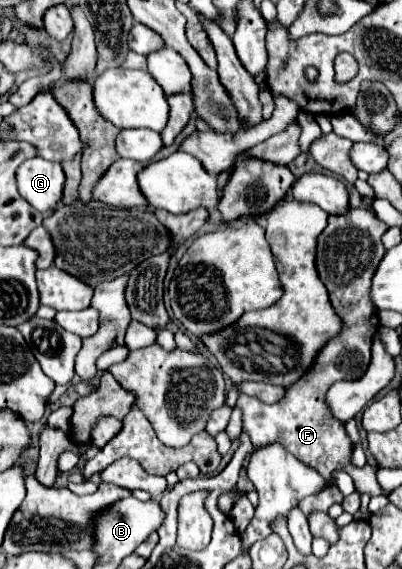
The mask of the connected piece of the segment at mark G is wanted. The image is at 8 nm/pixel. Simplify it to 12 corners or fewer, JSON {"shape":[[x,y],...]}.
{"shape":[[42,157],[20,165],[20,195],[40,213],[62,201],[60,163]]}

